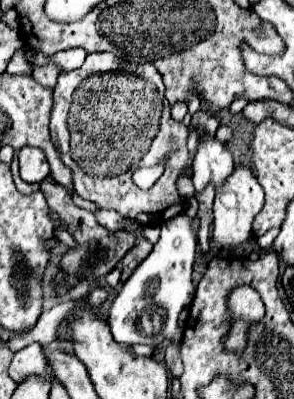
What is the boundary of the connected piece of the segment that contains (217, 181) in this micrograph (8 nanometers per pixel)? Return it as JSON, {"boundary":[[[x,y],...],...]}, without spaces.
{"boundary":[[[201,131],[199,135],[199,149],[193,161],[193,185],[195,191],[203,191],[205,187],[221,189],[227,177],[233,171],[233,159],[227,151],[227,145],[215,141],[215,137],[205,139]]]}

